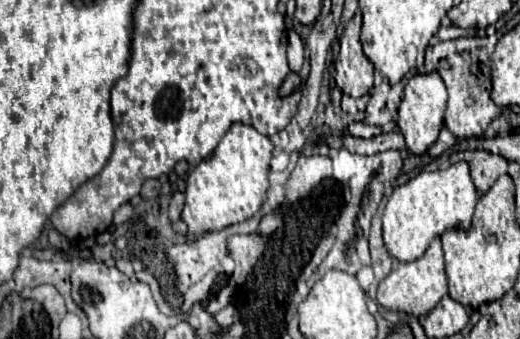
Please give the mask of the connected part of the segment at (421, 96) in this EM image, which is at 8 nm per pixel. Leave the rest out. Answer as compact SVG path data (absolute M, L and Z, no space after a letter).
M425 74L425 76L413 76L405 86L405 96L399 106L399 120L397 126L401 134L405 136L407 152L409 154L425 154L435 142L443 128L443 116L447 108L447 90L439 74Z

